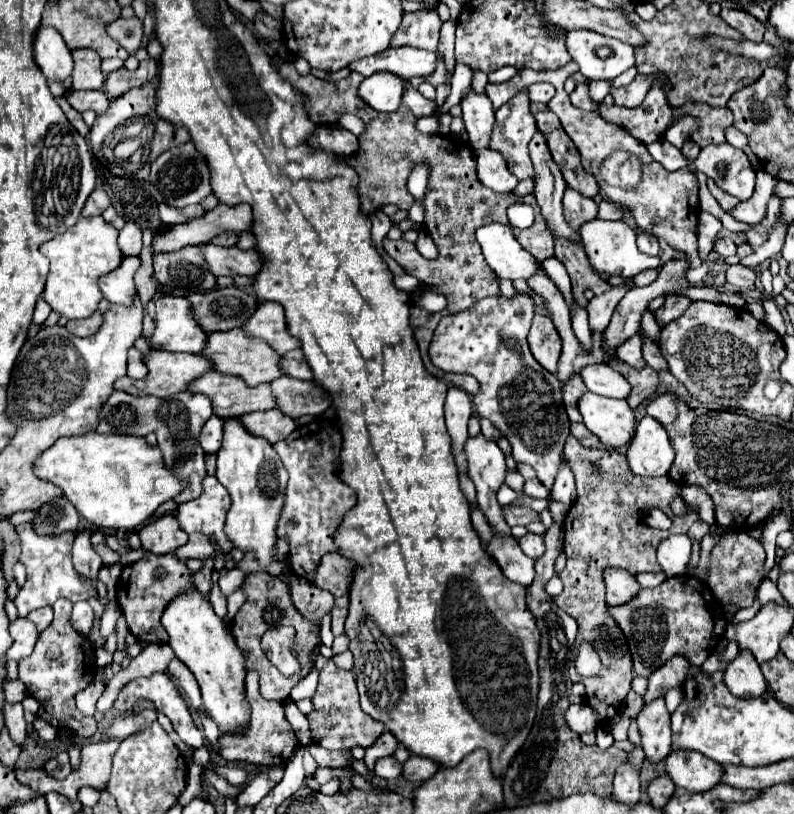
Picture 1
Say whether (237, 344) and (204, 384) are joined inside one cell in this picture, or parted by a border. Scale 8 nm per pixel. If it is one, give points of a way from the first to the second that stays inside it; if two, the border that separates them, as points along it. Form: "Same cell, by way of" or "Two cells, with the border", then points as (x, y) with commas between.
Two cells, with the border (214, 370), (225, 375), (234, 375), (241, 378), (250, 386), (257, 386), (261, 383), (269, 384)

